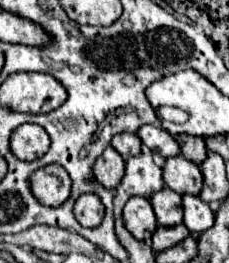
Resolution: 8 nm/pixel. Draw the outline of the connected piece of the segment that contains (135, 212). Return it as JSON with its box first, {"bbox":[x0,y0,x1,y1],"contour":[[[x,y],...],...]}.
{"bbox":[124,196,158,242],"contour":[[[132,196],[124,206],[124,224],[134,234],[134,238],[148,242],[158,228],[150,200],[144,196]]]}

